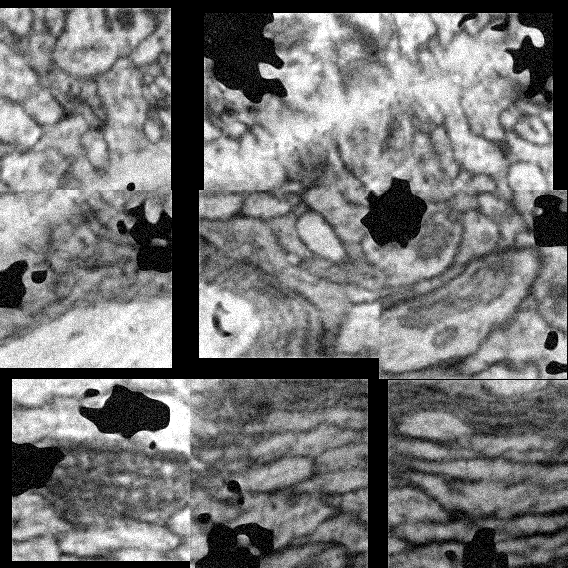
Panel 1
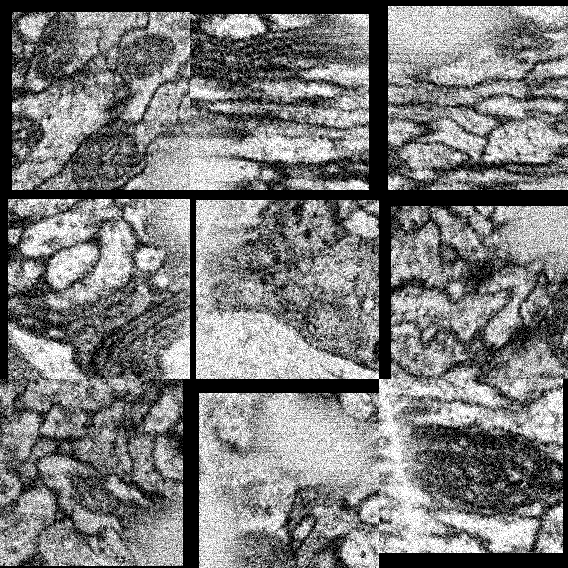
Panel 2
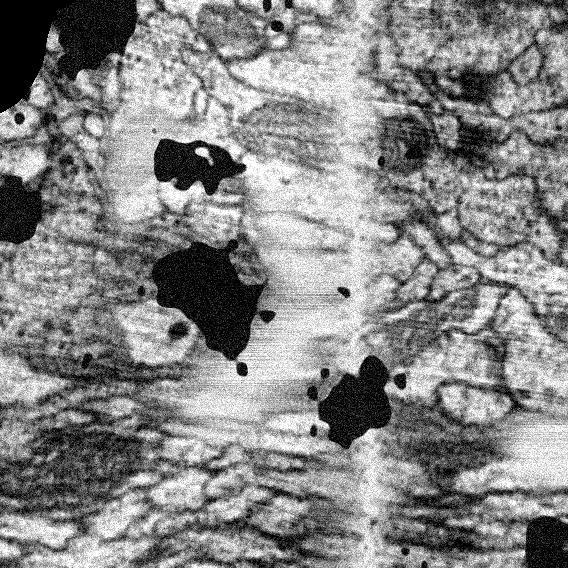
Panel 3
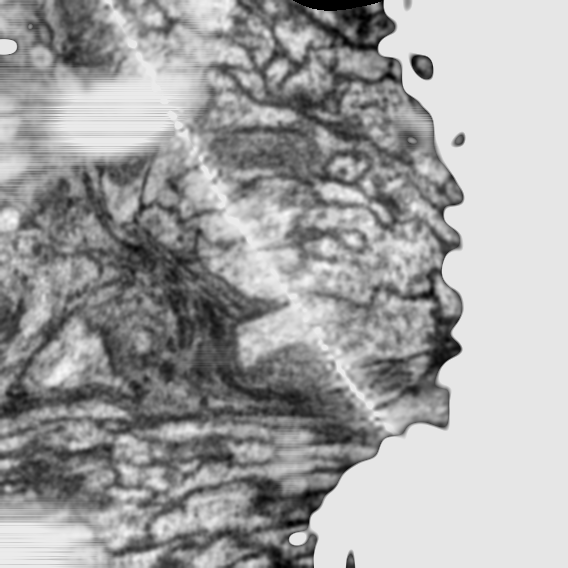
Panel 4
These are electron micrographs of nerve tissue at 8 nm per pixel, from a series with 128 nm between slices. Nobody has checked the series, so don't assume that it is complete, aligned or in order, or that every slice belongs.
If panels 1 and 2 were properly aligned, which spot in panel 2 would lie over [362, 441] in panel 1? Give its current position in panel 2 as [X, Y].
[355, 99]

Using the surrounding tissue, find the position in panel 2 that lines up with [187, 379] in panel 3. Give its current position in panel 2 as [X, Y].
[553, 38]

